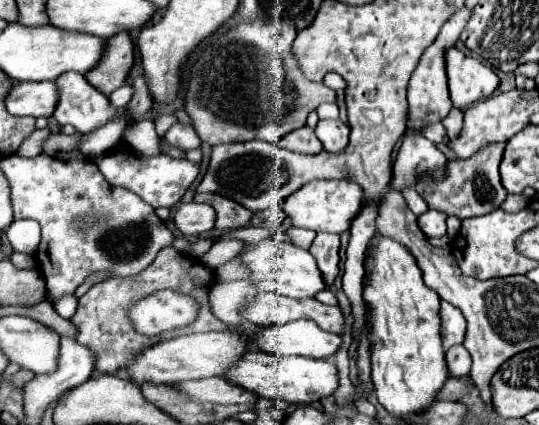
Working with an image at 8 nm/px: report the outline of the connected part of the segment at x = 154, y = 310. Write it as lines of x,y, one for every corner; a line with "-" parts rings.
171,290
157,291
131,307
131,321
139,333
159,335
161,331
189,325
197,317
197,303
189,295

